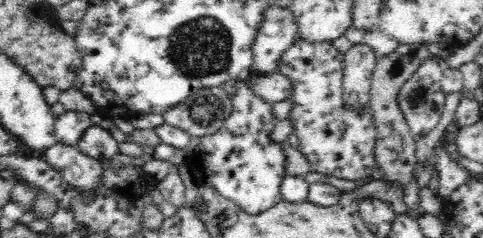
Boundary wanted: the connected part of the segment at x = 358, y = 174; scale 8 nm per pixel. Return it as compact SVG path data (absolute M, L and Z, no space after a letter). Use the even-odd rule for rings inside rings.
M296 41L284 53L283 63L280 64L280 72L288 75L294 83L292 100L295 107L290 114L295 120L295 131L301 142L300 151L304 152L312 170L326 176L346 179L346 181L359 181L370 178L375 171L373 147L376 143L376 128L370 116L368 106L362 112L350 112L342 105L342 78L343 78L344 56L334 48L332 44L315 44Z

